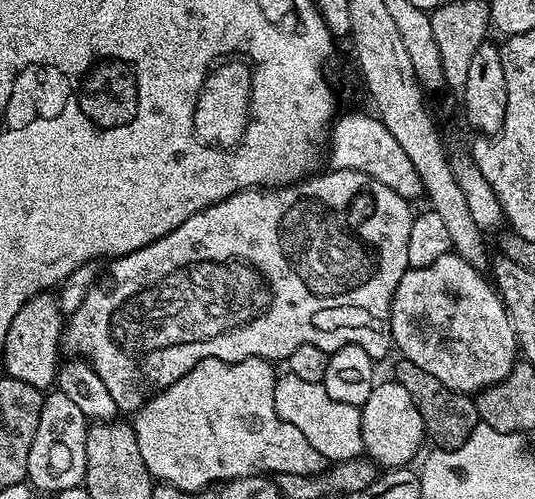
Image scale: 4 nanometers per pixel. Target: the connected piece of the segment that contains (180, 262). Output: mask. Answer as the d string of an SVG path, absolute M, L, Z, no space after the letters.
M329 169L328 174L317 173L290 186L275 188L253 188L240 190L218 204L208 206L202 212L190 216L178 228L174 228L166 236L154 240L154 244L146 244L146 248L138 248L134 252L115 259L108 270L108 275L101 277L93 284L86 300L73 313L67 315L62 346L69 355L79 356L89 362L98 372L98 380L106 384L106 392L114 396L117 411L135 415L144 407L148 399L153 398L159 390L166 389L174 380L186 376L194 364L207 358L217 358L227 362L241 362L247 358L267 358L276 364L287 360L294 348L302 348L302 344L314 344L326 351L334 351L343 346L357 346L370 355L373 360L380 360L393 349L392 329L390 328L390 308L394 300L394 292L402 280L404 273L410 269L406 256L406 240L410 240L410 224L414 217L410 202L392 192L390 188L380 184L378 180L364 175L360 171Z

